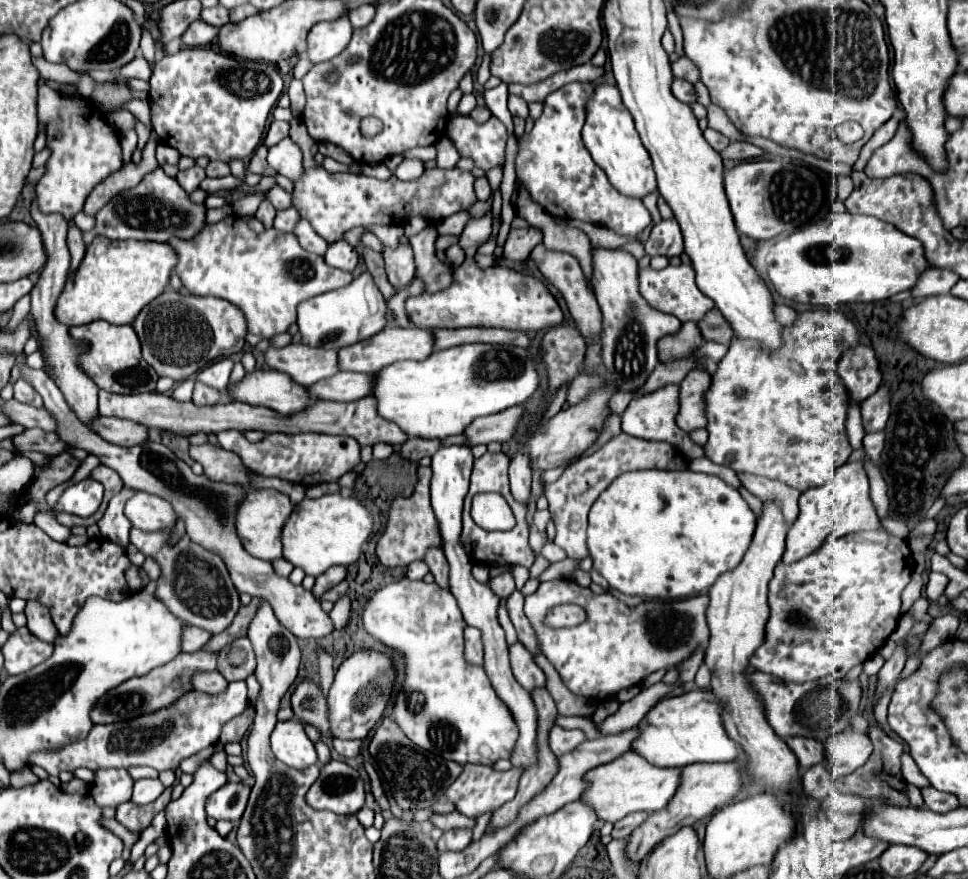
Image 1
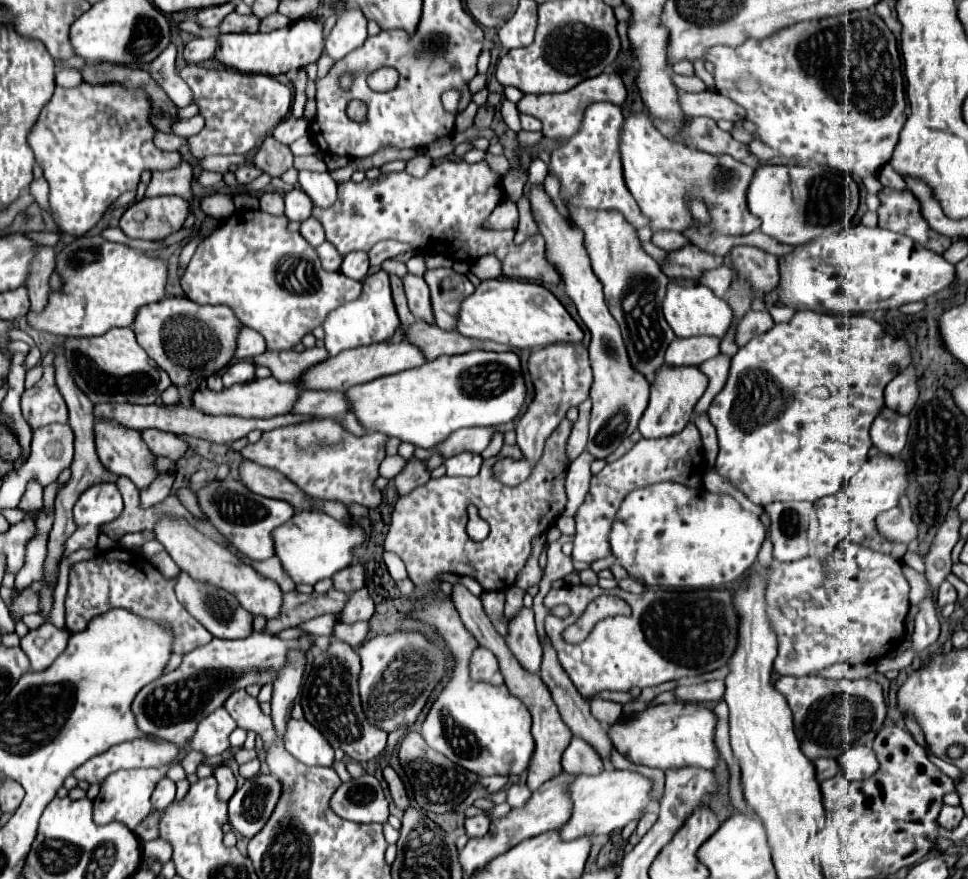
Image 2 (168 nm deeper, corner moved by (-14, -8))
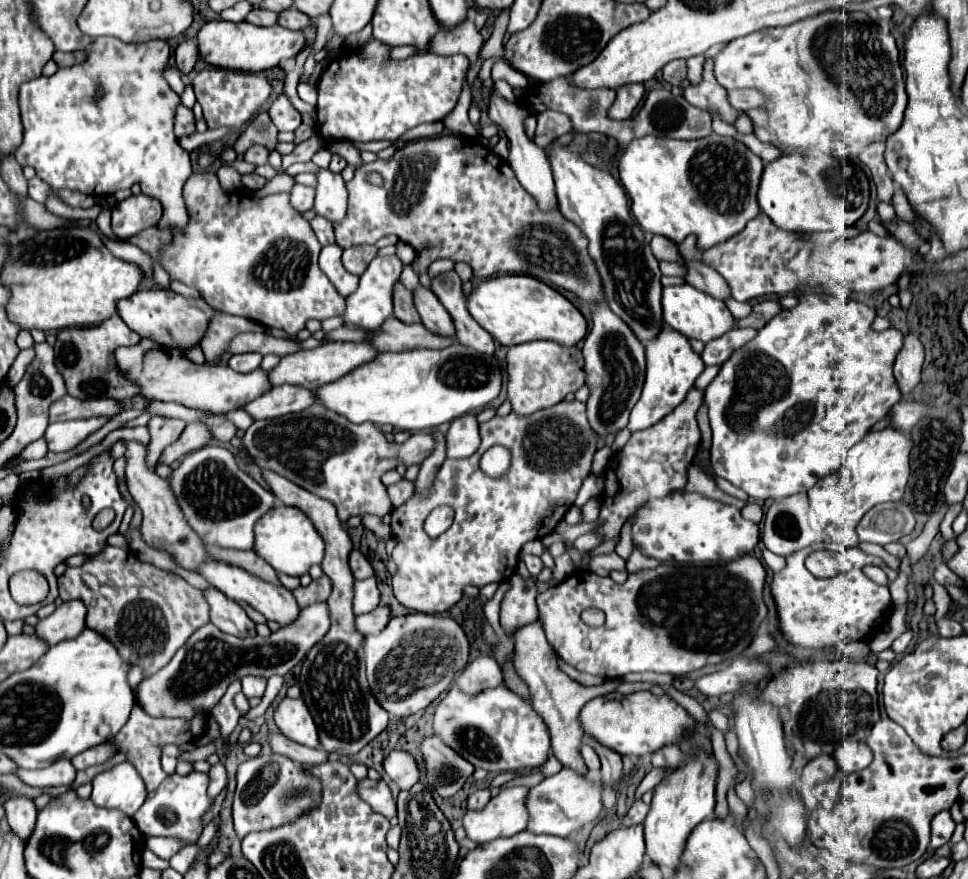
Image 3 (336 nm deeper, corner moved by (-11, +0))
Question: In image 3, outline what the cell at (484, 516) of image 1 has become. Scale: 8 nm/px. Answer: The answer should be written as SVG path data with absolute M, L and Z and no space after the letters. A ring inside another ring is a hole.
M524 555L524 557L522 557L522 561L524 561L524 565L526 565L526 569L530 571L530 575L532 575L532 577L538 577L538 573L544 569L542 559L540 559L540 557L536 557L536 555Z

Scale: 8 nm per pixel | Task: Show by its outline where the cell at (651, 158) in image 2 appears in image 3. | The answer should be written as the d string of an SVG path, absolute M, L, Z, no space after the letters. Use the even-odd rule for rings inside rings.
M716 133L694 141L642 137L632 141L620 159L620 181L632 199L632 213L640 227L648 233L664 235L676 245L680 245L688 235L694 235L696 247L700 251L706 251L738 235L746 223L760 213L756 193L762 171L762 159L754 155L744 143Z

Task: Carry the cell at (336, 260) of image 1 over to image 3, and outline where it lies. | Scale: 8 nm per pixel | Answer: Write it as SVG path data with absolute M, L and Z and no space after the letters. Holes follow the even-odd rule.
M356 245L356 247L344 249L342 261L350 273L362 275L366 271L366 267L370 265L370 261L376 257L376 253L378 253L376 245Z

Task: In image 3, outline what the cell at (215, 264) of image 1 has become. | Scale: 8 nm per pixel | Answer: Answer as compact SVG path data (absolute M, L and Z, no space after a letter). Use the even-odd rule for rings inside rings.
M194 173L186 185L184 185L184 203L186 203L186 209L188 209L188 225L184 229L178 229L178 227L172 227L172 241L166 243L162 249L160 249L160 265L168 271L168 275L176 281L182 281L190 287L196 287L208 305L212 305L214 309L220 309L224 313L230 313L230 315L240 315L240 317L246 317L246 319L252 319L252 321L258 321L266 327L278 327L278 329L284 329L286 333L290 333L292 337L296 337L296 333L300 329L304 329L306 321L308 319L328 319L328 317L336 317L336 315L342 315L344 309L346 309L346 301L340 299L340 293L336 293L336 287L328 281L328 277L322 273L322 269L318 267L318 255L320 255L320 249L322 245L318 243L310 223L290 205L290 195L288 193L276 193L276 195L266 195L266 197L248 197L248 195L240 195L240 193L226 193L222 191L220 183L218 183L218 177L216 173Z

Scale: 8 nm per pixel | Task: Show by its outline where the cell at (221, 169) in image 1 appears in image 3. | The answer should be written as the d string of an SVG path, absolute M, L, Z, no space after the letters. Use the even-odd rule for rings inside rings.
M252 145L246 153L244 153L244 159L248 163L254 163L254 165L266 165L268 163L268 155L270 151L264 147L264 145Z

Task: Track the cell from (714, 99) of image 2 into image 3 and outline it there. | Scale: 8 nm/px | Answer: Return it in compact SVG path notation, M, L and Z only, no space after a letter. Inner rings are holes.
M740 89L740 91L730 91L728 99L732 103L732 107L740 109L740 111L750 111L756 107L766 105L766 97L756 91L756 89Z

